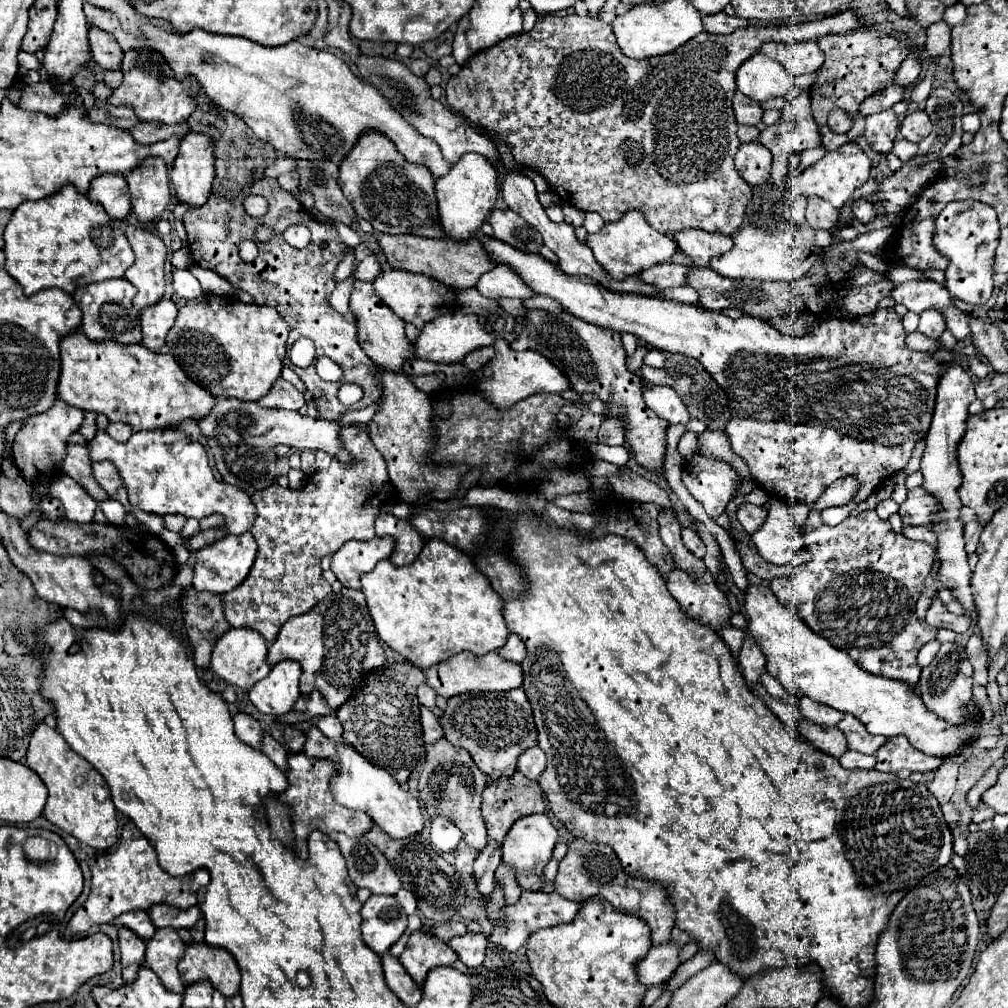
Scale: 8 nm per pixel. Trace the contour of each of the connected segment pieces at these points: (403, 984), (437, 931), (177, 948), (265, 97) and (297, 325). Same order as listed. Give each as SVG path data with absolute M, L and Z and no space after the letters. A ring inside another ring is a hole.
M385 953L383 957L383 971L385 971L385 981L389 989L403 999L405 1005L415 1005L421 1001L421 987L411 979L411 975L405 971L405 967L399 963L397 957L391 953Z
M447 921L443 925L435 925L435 927L421 927L429 933L433 933L435 937L443 939L443 941L449 941L451 937L457 937L457 935L465 935L467 933L467 925L463 921Z
M171 927L157 929L155 935L147 941L147 955L145 965L151 967L163 985L167 985L175 993L183 993L185 983L177 971L177 961L183 953L183 941L179 933Z
M153 25L143 27L147 45L165 55L167 63L175 71L175 77L183 79L185 75L195 75L201 83L203 91L219 103L223 109L233 111L243 117L243 121L253 129L259 139L271 143L277 151L283 151L287 157L295 159L331 159L333 163L341 163L341 159L351 151L355 139L369 129L381 131L391 141L395 141L399 153L407 157L411 163L423 163L431 169L433 177L441 177L449 171L449 163L443 159L439 145L427 137L421 137L415 129L407 127L407 121L389 105L387 99L379 95L375 87L361 81L353 75L349 65L335 57L329 51L317 51L299 41L289 41L279 47L265 47L255 41L243 37L229 37L207 33L201 29L193 29L189 33L167 33L163 29L153 29Z
M259 179L251 187L247 187L233 203L221 195L211 195L209 201L199 209L189 209L183 217L185 229L187 229L187 246L191 251L193 263L211 269L223 279L227 279L235 289L247 291L253 295L255 303L259 305L273 305L279 309L285 321L289 321L289 347L297 341L297 337L309 337L317 347L317 357L325 355L341 365L343 379L339 383L327 383L319 379L315 373L315 365L309 365L305 369L295 367L291 359L285 359L285 365L291 367L299 379L305 383L305 387L311 391L313 399L317 401L319 417L321 419L337 419L341 413L349 409L363 409L375 403L379 397L379 387L375 387L375 379L371 379L371 359L365 355L365 351L359 347L355 339L355 317L353 315L341 315L337 313L329 297L335 289L333 273L337 265L341 263L347 245L339 239L337 229L329 227L325 223L317 223L311 219L309 211L289 193L285 191L277 179ZM249 193L263 195L269 201L269 211L265 217L249 217L243 209L243 199ZM259 223L265 223L277 231L277 237L261 243L259 241L259 257L253 263L245 263L239 257L239 245L245 239L255 241L255 227ZM291 225L305 225L311 231L311 243L305 249L291 247L283 237L281 231L285 231ZM327 241L327 249L321 247L321 243ZM343 383L357 383L363 389L363 399L357 401L351 407L343 407L337 399L337 391Z

